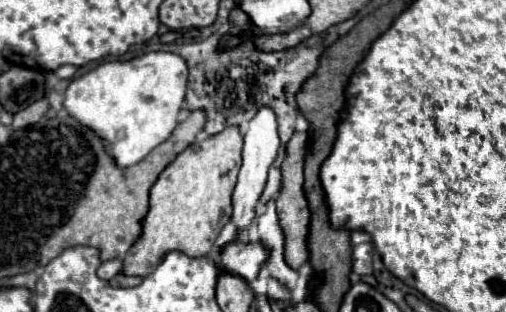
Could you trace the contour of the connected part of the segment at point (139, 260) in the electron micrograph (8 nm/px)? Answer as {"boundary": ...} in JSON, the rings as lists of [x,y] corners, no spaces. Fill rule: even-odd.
{"boundary":[[[229,126],[221,134],[193,142],[159,174],[157,182],[149,190],[149,210],[141,220],[141,236],[125,254],[121,274],[151,274],[161,258],[171,250],[181,250],[193,258],[201,258],[211,252],[221,228],[231,218],[231,194],[241,168],[241,138],[241,130],[237,126]]]}

